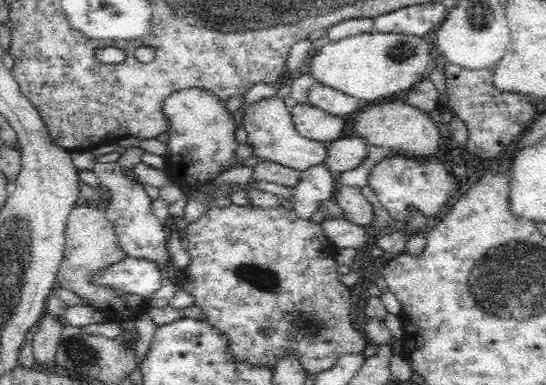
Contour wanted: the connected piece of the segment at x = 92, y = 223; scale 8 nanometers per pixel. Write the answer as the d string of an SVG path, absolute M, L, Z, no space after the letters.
M80 203L70 211L65 228L65 251L56 277L56 285L73 292L82 305L101 314L107 322L120 324L126 320L140 318L151 307L148 296L128 293L112 285L100 285L92 279L102 270L111 268L112 264L122 262L129 257L118 239L112 221L106 217L105 208L105 203L95 207Z

